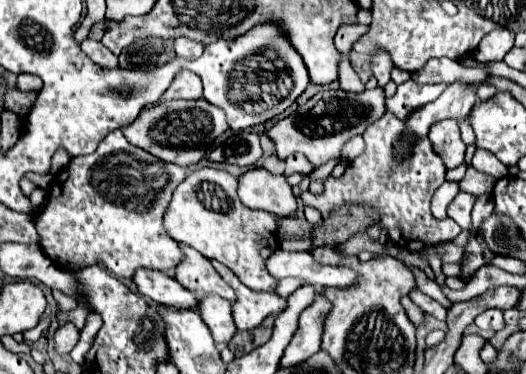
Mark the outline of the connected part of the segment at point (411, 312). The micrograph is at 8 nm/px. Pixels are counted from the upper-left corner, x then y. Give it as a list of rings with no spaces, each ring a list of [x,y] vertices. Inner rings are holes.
[[[405,297],[403,299],[403,307],[407,309],[407,317],[411,317],[411,321],[413,321],[413,325],[421,325],[421,321],[423,321],[423,311],[409,299],[409,297]]]

